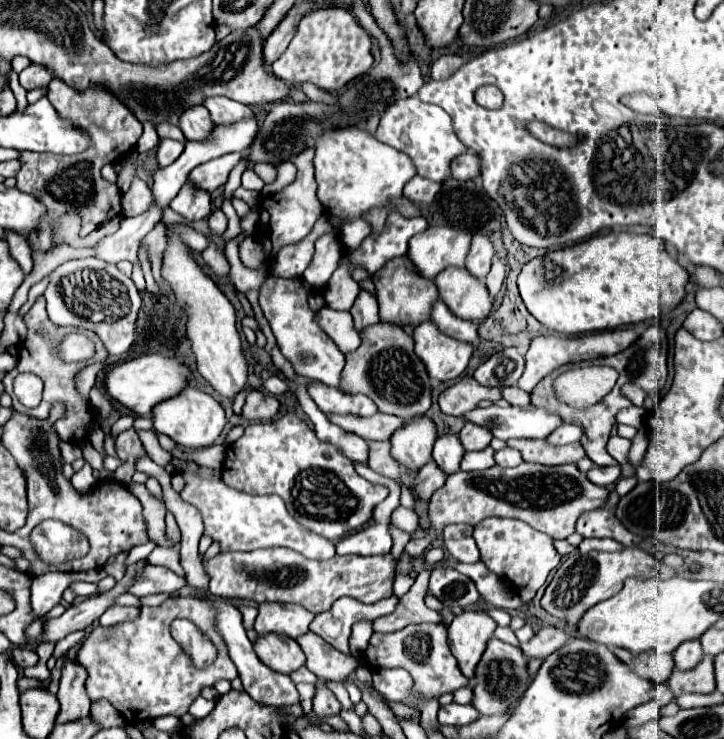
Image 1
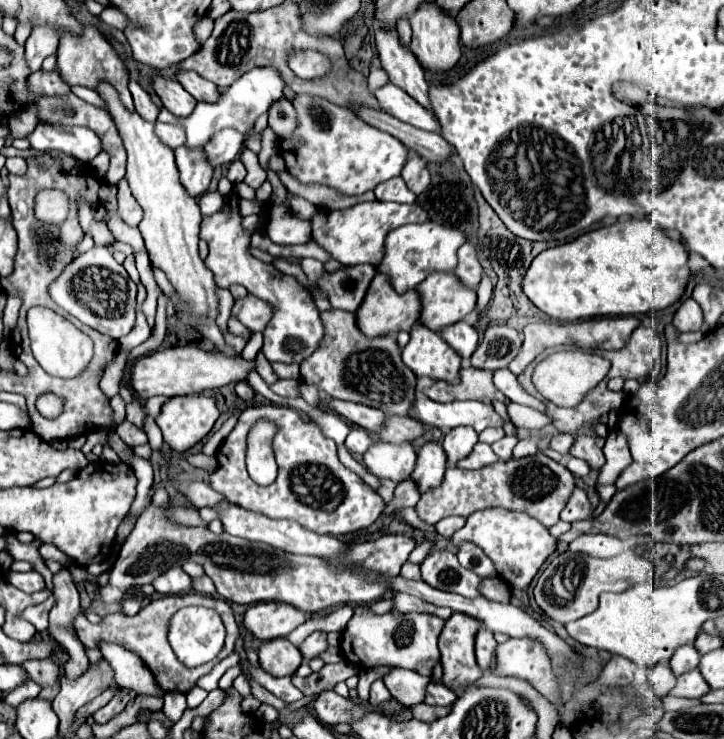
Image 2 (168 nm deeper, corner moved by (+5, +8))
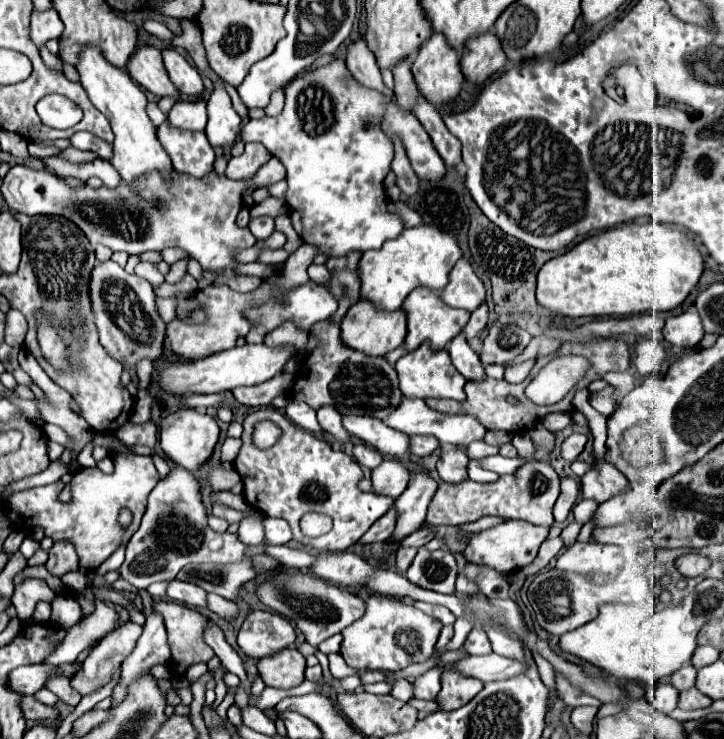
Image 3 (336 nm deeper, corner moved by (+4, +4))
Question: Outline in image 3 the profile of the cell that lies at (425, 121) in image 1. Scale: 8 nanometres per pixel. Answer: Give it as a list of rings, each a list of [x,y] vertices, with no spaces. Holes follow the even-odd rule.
[[[356,40],[348,46],[346,66],[360,84],[364,84],[368,88],[374,88],[374,90],[380,90],[380,92],[384,92],[386,96],[390,96],[394,100],[394,92],[388,90],[382,84],[382,74],[380,74],[380,68],[376,66],[376,58],[372,56],[372,52],[364,44],[364,40]]]

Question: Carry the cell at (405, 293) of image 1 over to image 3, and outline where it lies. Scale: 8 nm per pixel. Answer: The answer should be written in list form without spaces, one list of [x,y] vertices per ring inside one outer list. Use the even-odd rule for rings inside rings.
[[[356,302],[340,324],[340,340],[344,346],[352,350],[364,352],[366,356],[386,356],[394,348],[398,348],[406,338],[406,314],[404,310],[396,312],[380,312],[370,302]]]

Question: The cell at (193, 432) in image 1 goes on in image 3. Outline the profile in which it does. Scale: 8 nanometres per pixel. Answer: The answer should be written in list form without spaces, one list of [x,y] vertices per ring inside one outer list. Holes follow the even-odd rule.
[[[178,410],[160,422],[160,446],[164,454],[190,472],[196,472],[210,460],[214,446],[218,444],[218,436],[220,428],[216,420],[198,410]]]

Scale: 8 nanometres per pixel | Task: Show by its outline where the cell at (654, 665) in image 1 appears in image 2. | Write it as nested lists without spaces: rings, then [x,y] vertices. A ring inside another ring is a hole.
[[[657,662],[655,666],[651,666],[647,670],[647,676],[649,676],[649,682],[653,686],[653,692],[657,698],[665,698],[671,690],[671,686],[675,686],[675,674],[671,672],[669,664],[663,664],[663,662]]]

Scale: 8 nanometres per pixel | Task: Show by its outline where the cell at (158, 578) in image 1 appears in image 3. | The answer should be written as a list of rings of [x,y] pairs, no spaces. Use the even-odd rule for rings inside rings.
[[[172,580],[168,586],[168,596],[176,602],[184,602],[188,606],[196,606],[196,608],[206,608],[206,590],[202,590],[196,584],[186,584],[180,580]]]

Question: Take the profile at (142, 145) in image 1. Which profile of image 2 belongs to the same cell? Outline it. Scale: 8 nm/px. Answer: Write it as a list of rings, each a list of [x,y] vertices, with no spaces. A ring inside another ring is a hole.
[[[129,80],[128,88],[132,94],[137,114],[143,116],[147,122],[155,122],[157,120],[157,114],[159,114],[159,108],[151,102],[149,94],[135,80]]]

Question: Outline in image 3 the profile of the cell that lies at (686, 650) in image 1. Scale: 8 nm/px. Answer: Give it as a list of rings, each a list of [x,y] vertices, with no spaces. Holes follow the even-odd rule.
[[[692,664],[682,666],[676,674],[672,674],[672,676],[670,676],[670,684],[672,684],[678,692],[684,692],[684,690],[692,688],[692,686],[694,686],[694,682],[696,682],[696,670],[694,670],[694,666],[692,666]]]

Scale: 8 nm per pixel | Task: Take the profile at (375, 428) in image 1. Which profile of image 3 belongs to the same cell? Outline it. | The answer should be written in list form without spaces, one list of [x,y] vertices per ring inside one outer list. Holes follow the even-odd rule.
[[[424,436],[410,438],[410,452],[416,456],[430,456],[438,446],[440,446],[438,438],[424,438]]]

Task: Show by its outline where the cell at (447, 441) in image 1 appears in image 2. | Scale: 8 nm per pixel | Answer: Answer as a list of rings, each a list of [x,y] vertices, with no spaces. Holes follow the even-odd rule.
[[[431,440],[427,444],[423,444],[423,448],[417,454],[417,464],[413,470],[413,478],[415,482],[419,482],[419,486],[423,486],[423,492],[439,486],[443,480],[443,474],[447,470],[447,454],[441,446],[441,442]]]

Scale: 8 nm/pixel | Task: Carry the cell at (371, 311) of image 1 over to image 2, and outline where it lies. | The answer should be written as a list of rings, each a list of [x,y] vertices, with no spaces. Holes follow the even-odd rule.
[[[347,266],[333,274],[325,274],[319,280],[319,286],[331,294],[329,302],[333,308],[357,312],[373,276],[375,266]]]

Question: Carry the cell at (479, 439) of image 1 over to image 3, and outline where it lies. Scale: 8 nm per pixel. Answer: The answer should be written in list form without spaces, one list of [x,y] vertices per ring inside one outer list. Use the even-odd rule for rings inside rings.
[[[454,446],[454,448],[444,448],[436,470],[438,470],[438,476],[442,482],[458,484],[468,478],[466,466],[468,466],[468,456],[466,456],[464,448]]]

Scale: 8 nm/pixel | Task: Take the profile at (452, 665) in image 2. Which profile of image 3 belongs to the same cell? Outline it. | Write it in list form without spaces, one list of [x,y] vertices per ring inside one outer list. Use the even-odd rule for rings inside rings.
[[[446,670],[442,676],[442,690],[438,692],[436,702],[440,704],[440,710],[456,710],[472,700],[482,690],[482,686],[484,684],[480,680],[466,678],[456,670]]]

